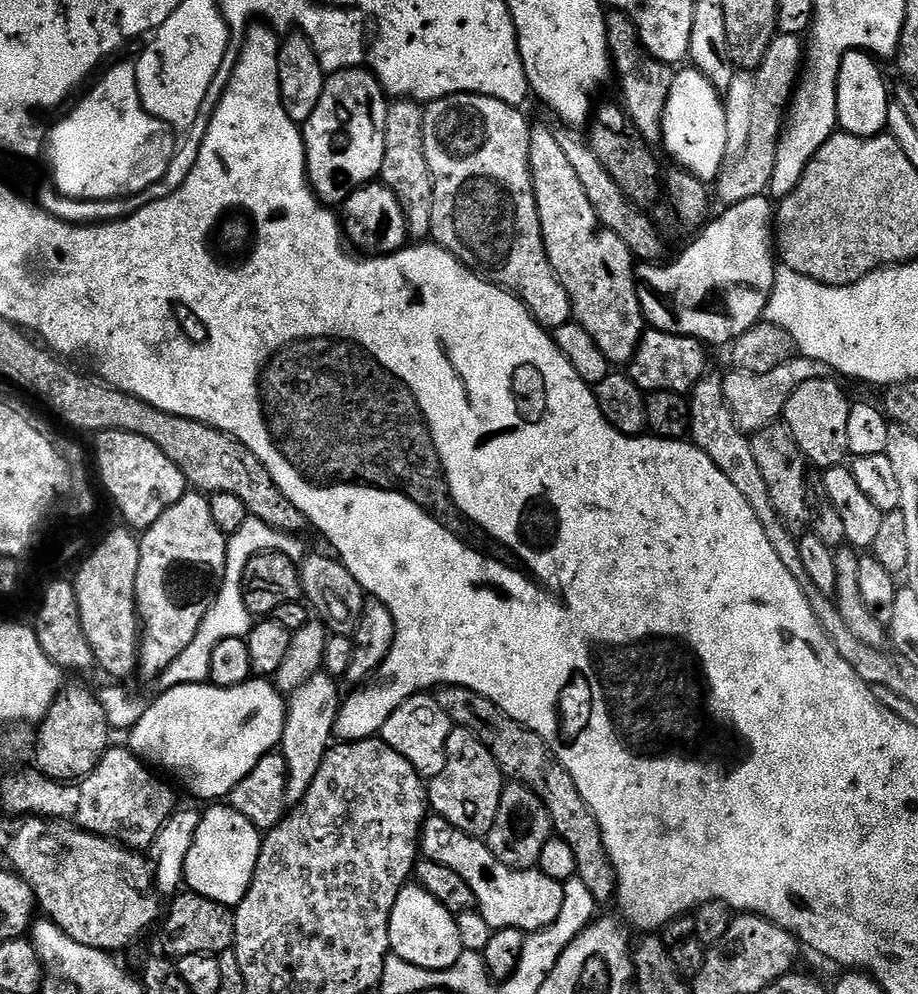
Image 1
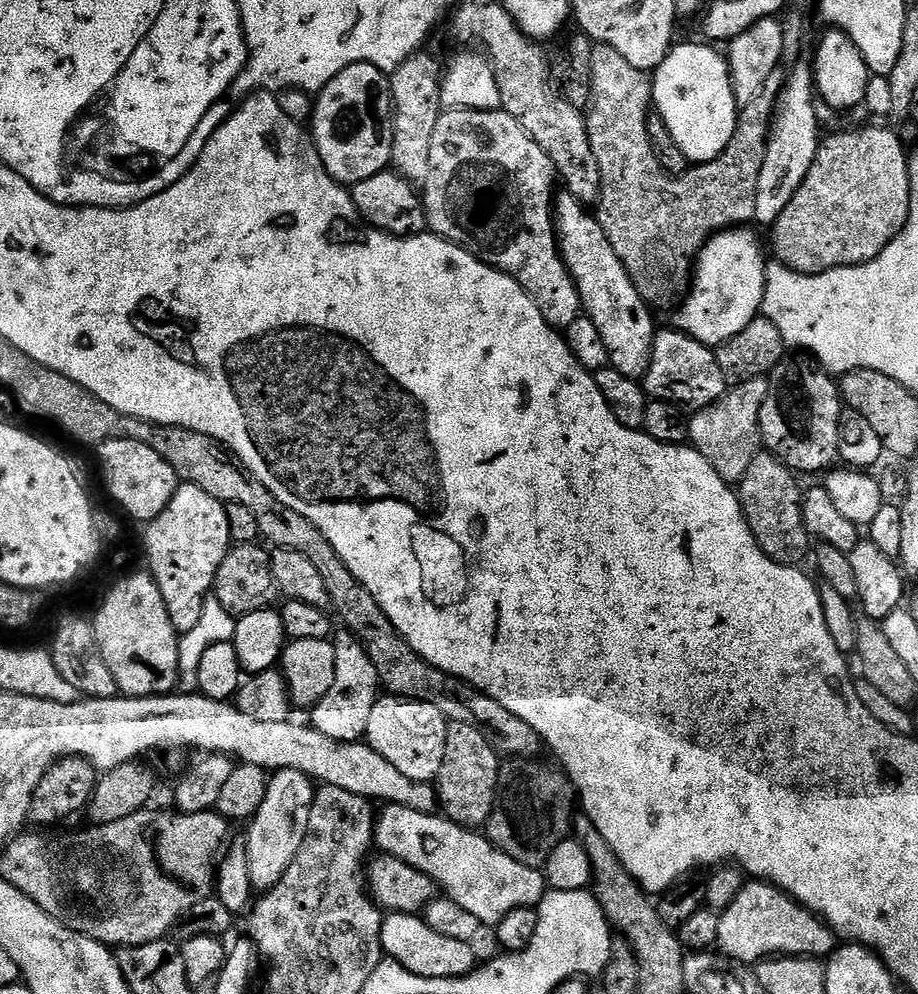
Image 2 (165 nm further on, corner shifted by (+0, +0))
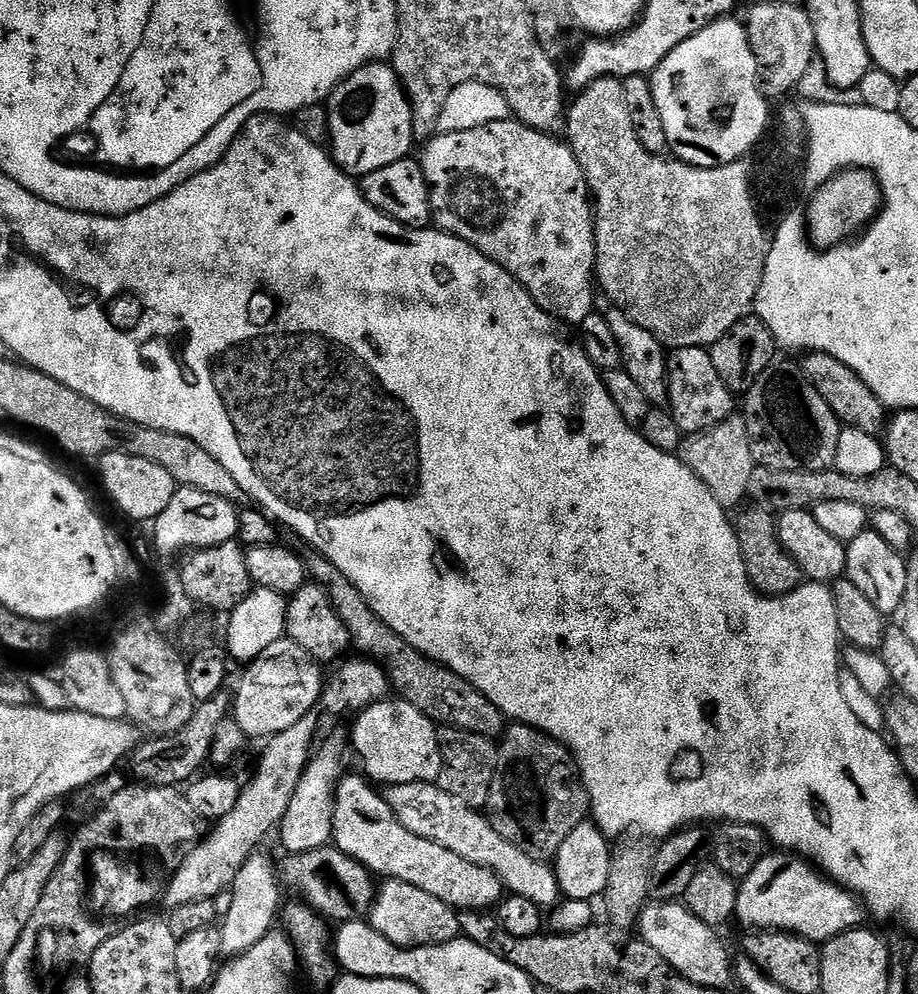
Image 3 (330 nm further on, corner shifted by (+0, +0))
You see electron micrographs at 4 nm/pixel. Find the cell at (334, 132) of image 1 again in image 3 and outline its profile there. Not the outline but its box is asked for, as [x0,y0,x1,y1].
[326,62,414,178]

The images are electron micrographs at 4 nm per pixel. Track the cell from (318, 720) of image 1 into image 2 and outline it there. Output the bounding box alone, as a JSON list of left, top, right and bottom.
[244,768,313,890]

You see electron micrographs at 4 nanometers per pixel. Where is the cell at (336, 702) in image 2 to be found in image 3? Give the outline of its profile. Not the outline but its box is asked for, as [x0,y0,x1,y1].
[278,736,346,854]

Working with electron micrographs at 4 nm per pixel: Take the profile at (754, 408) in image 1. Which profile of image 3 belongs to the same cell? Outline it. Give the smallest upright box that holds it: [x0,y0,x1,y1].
[678,414,758,509]

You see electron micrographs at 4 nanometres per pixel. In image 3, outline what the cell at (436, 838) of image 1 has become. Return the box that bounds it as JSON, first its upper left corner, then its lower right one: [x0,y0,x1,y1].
[332,774,506,910]

